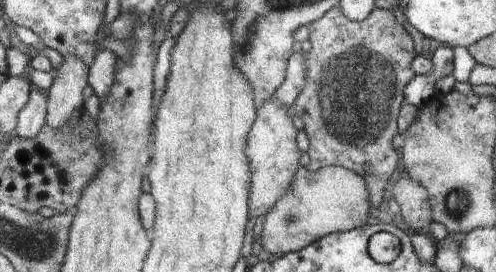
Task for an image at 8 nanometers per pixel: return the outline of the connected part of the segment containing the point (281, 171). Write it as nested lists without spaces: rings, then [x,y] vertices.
[[[272,98],[265,106],[259,107],[258,122],[250,131],[250,139],[246,149],[250,157],[251,187],[249,205],[251,207],[251,221],[256,221],[269,213],[269,209],[284,197],[294,180],[295,171],[299,168],[301,151],[295,143],[295,127],[287,115],[287,107]]]

